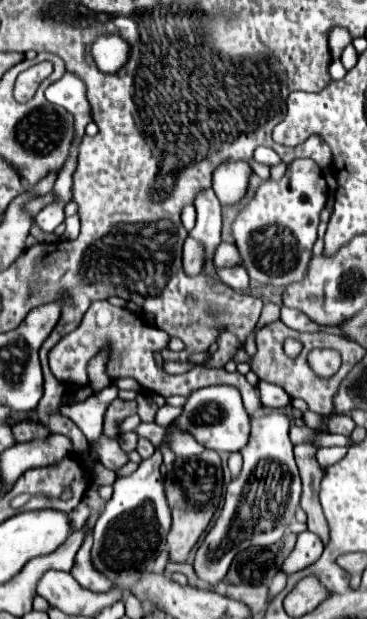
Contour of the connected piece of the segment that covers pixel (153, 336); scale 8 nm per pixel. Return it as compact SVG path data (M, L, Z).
M106 300L94 302L88 312L84 314L80 326L66 334L60 344L56 344L50 354L50 370L52 374L62 382L62 384L74 384L74 386L88 386L90 378L88 378L88 362L100 354L102 350L108 350L108 364L106 364L106 374L110 378L134 378L142 388L150 390L150 392L158 392L160 396L188 396L190 392L204 388L204 386L212 386L212 384L232 384L240 390L242 400L244 400L244 408L248 412L248 416L254 416L258 410L262 410L262 402L258 398L256 388L238 372L228 374L224 368L204 368L204 366L196 366L186 374L176 374L176 376L168 376L162 366L160 366L160 350L168 346L170 336L166 332L162 332L156 326L146 324L136 312L128 310L128 308L118 308L112 306Z

